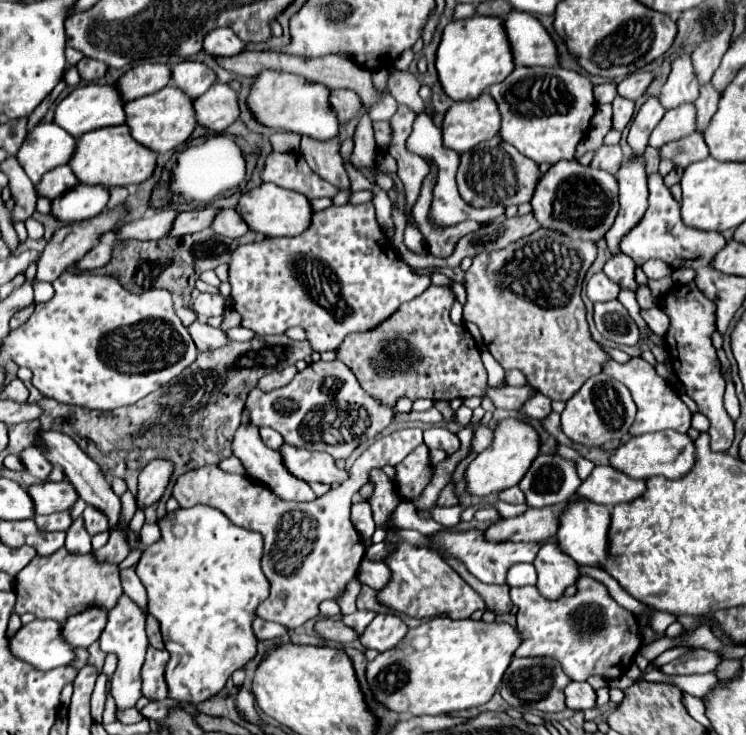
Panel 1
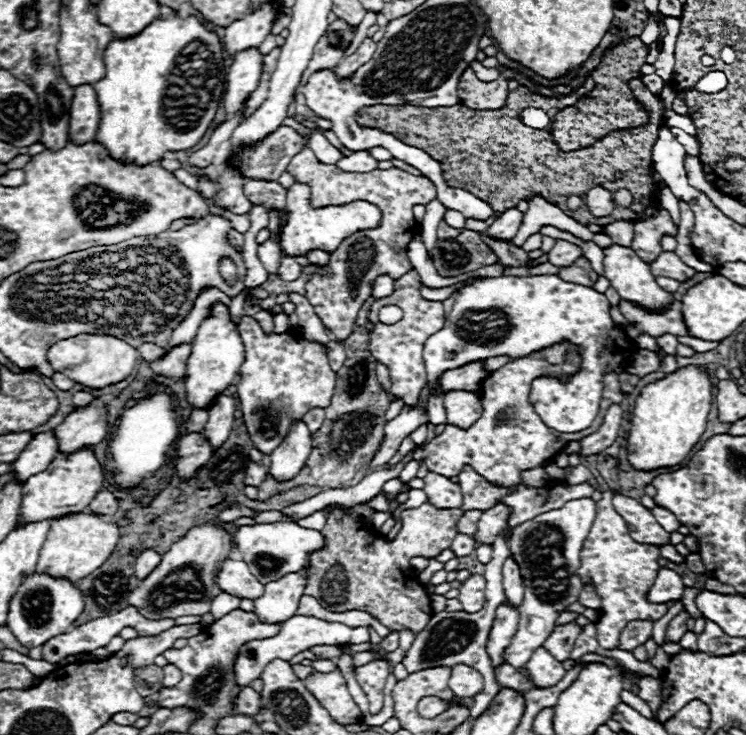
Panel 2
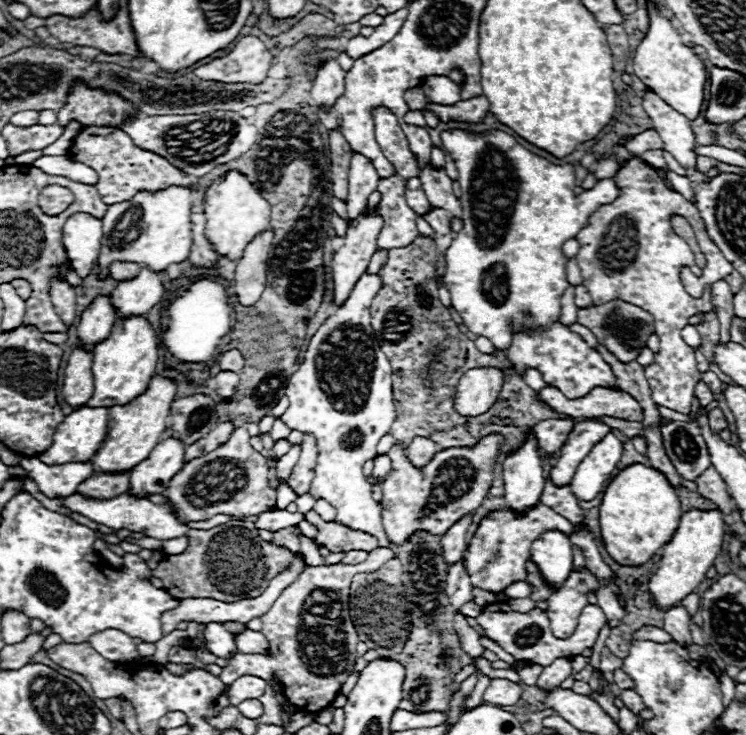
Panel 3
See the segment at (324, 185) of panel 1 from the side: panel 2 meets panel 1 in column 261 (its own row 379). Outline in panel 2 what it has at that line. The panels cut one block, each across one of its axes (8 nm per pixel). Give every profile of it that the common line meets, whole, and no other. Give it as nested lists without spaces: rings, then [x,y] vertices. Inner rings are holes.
[[[188,342],[180,344],[180,346],[174,346],[174,348],[168,348],[168,352],[162,358],[150,362],[150,366],[156,374],[178,380],[186,372],[186,360],[188,360],[190,352],[192,352],[192,348],[190,348]]]

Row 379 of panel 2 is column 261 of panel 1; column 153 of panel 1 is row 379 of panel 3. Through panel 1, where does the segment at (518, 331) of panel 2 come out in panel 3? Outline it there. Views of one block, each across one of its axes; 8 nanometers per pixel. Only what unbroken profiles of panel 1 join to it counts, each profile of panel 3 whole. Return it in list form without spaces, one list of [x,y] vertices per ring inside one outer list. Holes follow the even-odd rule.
[[[556,322],[546,332],[536,332],[536,334],[520,332],[520,334],[516,334],[512,340],[512,346],[506,350],[506,356],[514,364],[516,370],[524,370],[526,366],[538,368],[544,374],[546,384],[558,388],[568,398],[580,398],[596,386],[610,388],[616,382],[610,366],[602,360],[602,356],[596,350],[588,348],[580,336],[572,334],[570,328],[560,322]]]

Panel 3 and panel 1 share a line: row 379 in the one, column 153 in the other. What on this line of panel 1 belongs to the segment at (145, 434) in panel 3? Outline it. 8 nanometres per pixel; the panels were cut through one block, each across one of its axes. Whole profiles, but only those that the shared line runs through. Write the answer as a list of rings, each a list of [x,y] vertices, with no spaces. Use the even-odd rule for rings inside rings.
[[[124,124],[98,128],[80,136],[76,150],[68,162],[68,166],[72,168],[80,184],[92,184],[92,186],[104,186],[104,188],[142,184],[152,176],[154,164],[156,164],[156,154],[144,148],[142,144],[136,144],[136,140],[132,140],[128,132],[128,126]]]

